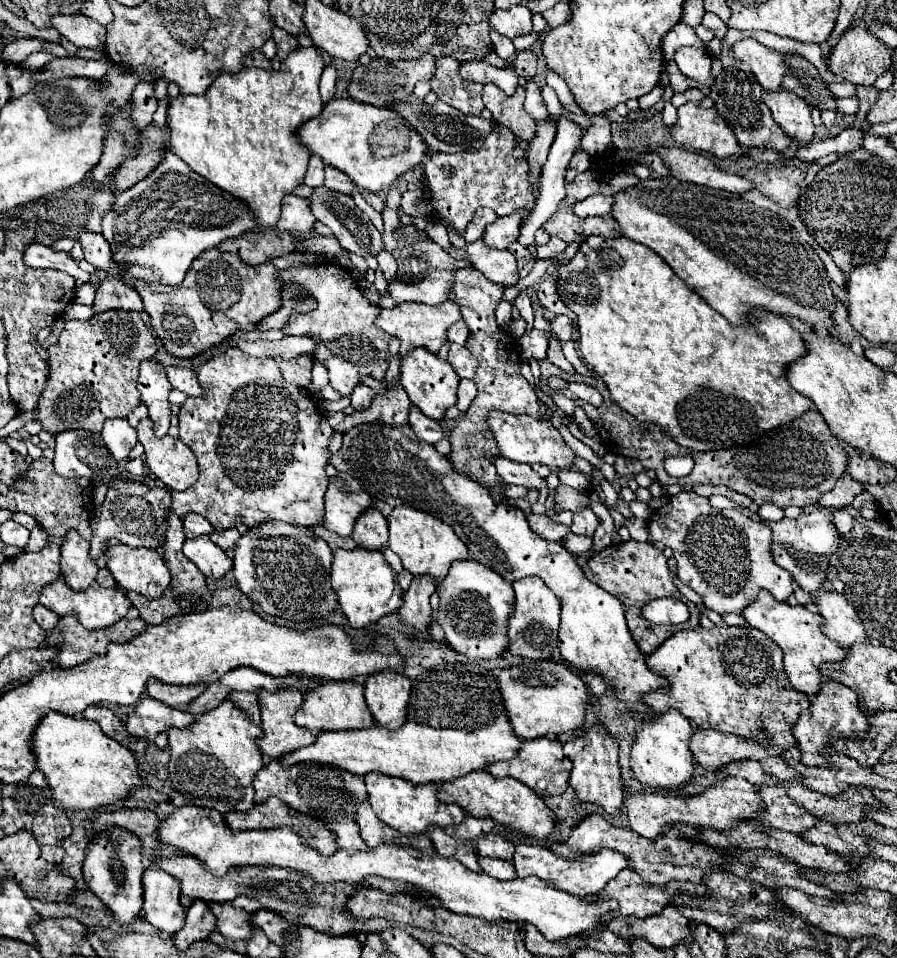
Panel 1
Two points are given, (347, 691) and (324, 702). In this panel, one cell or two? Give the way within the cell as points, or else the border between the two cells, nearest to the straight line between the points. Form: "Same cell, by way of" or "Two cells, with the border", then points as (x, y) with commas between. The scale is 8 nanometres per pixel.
Same cell, by way of (334, 696)

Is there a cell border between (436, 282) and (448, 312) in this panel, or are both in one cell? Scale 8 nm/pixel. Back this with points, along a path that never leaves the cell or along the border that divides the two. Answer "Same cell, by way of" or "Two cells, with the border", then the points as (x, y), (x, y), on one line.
Two cells, with the border (398, 304), (406, 302), (415, 302), (435, 306), (442, 305), (443, 303), (445, 303), (445, 301), (449, 300)

